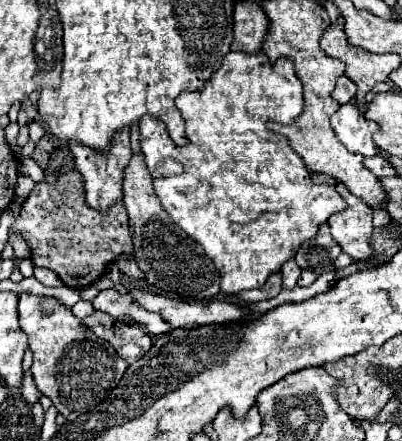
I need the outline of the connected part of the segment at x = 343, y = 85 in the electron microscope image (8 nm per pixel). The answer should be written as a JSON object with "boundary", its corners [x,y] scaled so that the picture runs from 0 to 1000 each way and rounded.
{"boundary":[[[843,172],[838,195],[833,195],[833,204],[823,209],[823,218],[828,218],[843,236],[863,236],[873,222],[883,222],[883,209],[888,209],[883,190],[878,190],[863,172]]]}

